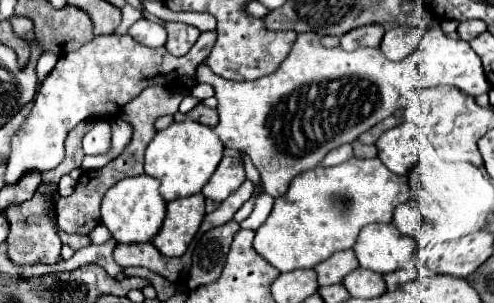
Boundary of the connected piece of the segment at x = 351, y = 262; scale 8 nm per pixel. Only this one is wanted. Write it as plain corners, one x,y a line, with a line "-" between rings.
352,249
348,251
338,251
332,257
328,257
326,261
318,263
314,267
316,275
318,275
318,283
324,285
334,285
334,283
342,283
342,279
354,271
358,267
358,259
354,255

